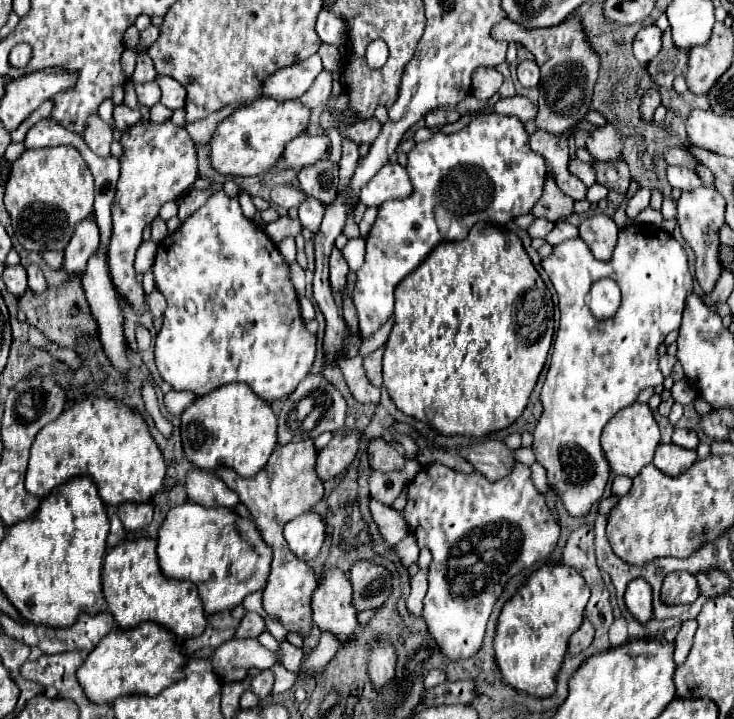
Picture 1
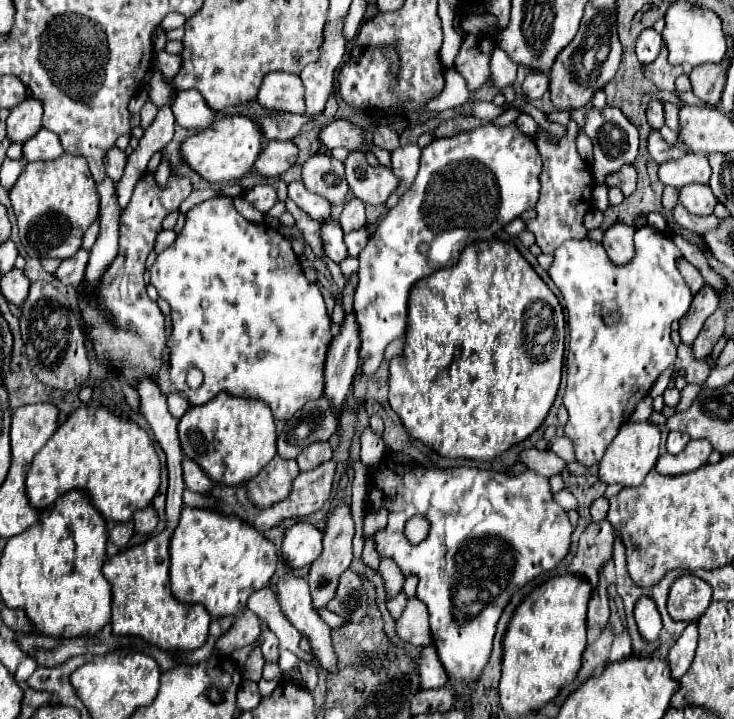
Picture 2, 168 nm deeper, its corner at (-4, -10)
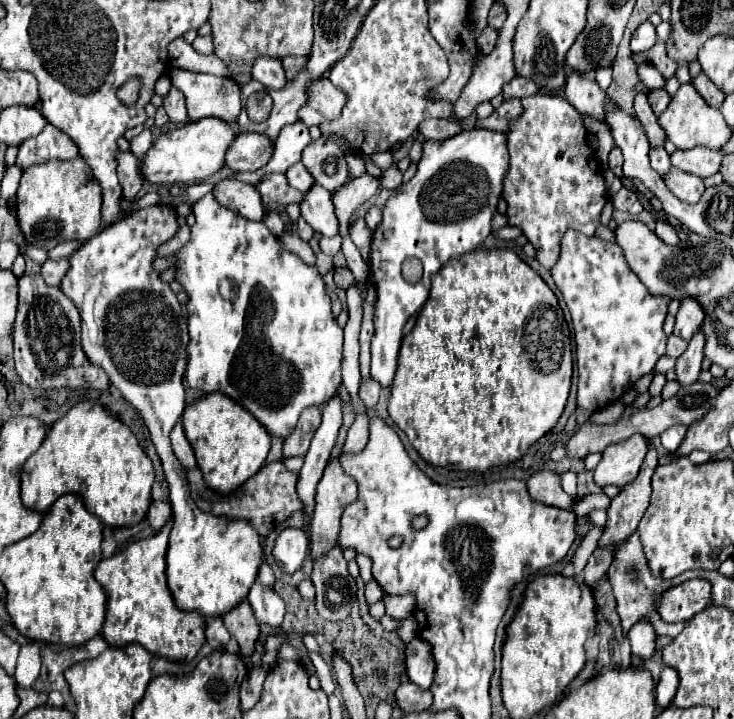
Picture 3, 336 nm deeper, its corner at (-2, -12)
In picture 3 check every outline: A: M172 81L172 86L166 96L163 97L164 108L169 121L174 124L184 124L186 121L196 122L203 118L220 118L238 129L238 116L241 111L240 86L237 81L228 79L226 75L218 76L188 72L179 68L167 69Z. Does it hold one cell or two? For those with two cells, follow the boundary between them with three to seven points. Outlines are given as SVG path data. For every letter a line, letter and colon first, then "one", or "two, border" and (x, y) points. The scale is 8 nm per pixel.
A: two, border (172, 86), (174, 85), (184, 96), (184, 106), (188, 120)

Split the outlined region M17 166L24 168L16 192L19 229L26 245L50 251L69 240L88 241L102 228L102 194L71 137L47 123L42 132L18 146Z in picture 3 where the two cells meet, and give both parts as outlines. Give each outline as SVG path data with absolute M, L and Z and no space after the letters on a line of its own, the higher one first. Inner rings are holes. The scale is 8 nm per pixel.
M47 123L42 132L18 146L17 166L28 168L48 160L72 161L80 157L79 150L71 137L59 128Z
M80 157L72 161L48 160L45 163L35 164L23 170L16 192L17 214L19 229L23 233L26 245L50 251L58 244L69 240L88 241L99 233L102 228L102 194L100 184L97 184L91 167Z

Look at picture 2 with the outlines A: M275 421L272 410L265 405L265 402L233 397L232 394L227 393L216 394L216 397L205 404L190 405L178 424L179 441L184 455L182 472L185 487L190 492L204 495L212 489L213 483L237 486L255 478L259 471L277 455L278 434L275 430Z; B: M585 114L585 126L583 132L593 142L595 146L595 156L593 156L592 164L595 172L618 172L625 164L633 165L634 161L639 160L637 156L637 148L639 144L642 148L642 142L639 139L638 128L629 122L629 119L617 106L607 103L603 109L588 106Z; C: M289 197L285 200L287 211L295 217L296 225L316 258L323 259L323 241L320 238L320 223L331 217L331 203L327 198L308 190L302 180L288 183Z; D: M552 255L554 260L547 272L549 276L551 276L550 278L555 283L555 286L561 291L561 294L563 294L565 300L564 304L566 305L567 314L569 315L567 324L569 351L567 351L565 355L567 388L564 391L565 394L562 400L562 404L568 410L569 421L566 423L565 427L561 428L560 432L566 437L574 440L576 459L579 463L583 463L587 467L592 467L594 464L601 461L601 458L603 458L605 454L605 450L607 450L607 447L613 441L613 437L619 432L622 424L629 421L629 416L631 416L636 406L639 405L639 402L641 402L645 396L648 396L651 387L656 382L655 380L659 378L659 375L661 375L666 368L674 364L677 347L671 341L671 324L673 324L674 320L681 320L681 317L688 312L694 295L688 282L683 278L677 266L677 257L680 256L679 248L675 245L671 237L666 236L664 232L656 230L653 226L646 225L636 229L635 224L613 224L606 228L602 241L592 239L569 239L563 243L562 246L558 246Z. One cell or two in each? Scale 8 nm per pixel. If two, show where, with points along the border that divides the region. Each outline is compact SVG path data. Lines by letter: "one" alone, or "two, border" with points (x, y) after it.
A: two, border (184, 455), (190, 457), (214, 482)
B: one
C: two, border (288, 198), (304, 211), (319, 223)
D: two, border (636, 229), (633, 234), (635, 253), (626, 263), (615, 264), (606, 254), (602, 241)

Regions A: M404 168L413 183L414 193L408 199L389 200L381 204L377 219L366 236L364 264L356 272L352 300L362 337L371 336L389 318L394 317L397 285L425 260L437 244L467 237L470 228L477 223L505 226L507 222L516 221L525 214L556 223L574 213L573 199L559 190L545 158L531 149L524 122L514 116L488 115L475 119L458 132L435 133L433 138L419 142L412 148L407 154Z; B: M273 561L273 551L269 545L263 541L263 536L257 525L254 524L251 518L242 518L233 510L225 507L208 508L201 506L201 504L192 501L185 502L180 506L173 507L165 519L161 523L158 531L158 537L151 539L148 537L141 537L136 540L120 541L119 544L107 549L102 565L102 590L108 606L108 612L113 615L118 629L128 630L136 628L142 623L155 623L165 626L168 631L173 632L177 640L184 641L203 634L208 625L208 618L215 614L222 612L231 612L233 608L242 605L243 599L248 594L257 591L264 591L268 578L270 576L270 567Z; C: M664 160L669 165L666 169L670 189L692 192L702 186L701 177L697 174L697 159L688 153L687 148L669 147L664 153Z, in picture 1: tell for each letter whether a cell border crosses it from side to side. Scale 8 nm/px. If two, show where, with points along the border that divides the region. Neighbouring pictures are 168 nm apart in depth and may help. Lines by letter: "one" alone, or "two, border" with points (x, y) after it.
A: two, border (549, 174), (544, 178), (540, 198), (530, 213)
B: two, border (156, 539), (155, 554), (160, 570), (168, 577), (192, 581), (208, 617)
C: two, border (669, 165), (687, 167), (695, 171)

